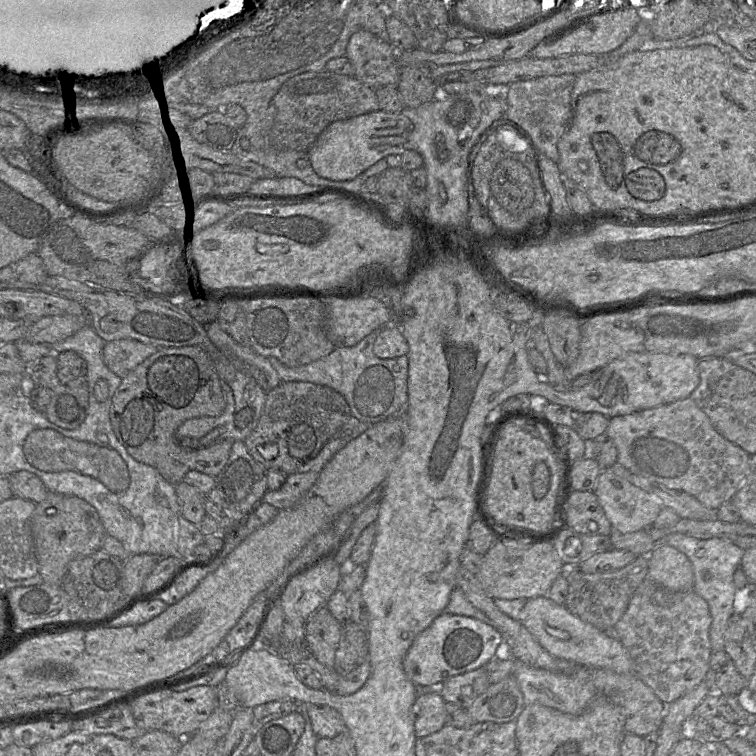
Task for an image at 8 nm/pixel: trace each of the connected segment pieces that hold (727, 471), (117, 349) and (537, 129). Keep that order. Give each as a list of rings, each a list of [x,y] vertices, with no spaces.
[[[691,398],[678,400],[669,404],[637,411],[627,415],[616,416],[609,419],[610,421],[606,433],[613,440],[617,448],[617,463],[619,465],[628,469],[632,473],[658,482],[671,490],[686,493],[694,497],[697,501],[699,501],[702,505],[709,509],[717,510],[725,502],[731,501],[731,499],[745,480],[750,455],[739,446],[733,444],[732,442],[725,439],[722,435],[720,435],[712,425],[708,416],[695,404],[695,402]]]
[[[119,339],[106,342],[103,359],[113,373],[124,378],[132,369],[158,350],[158,346],[145,344],[135,339]]]
[[[574,74],[544,76],[517,81],[506,89],[505,118],[513,122],[533,142],[541,153],[558,163],[558,142],[568,124],[571,110],[571,93],[576,81]]]

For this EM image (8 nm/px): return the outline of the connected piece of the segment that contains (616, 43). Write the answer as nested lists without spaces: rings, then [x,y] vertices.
[[[633,7],[608,10],[589,17],[587,23],[557,42],[553,44],[547,44],[546,41],[541,42],[530,52],[529,56],[537,59],[547,59],[575,54],[605,55],[619,48],[633,34],[641,21],[638,10]]]

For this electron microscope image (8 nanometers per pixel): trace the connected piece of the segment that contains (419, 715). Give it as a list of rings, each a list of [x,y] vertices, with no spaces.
[[[421,694],[412,707],[415,716],[414,727],[417,738],[422,738],[439,731],[446,725],[446,701],[440,694]]]

